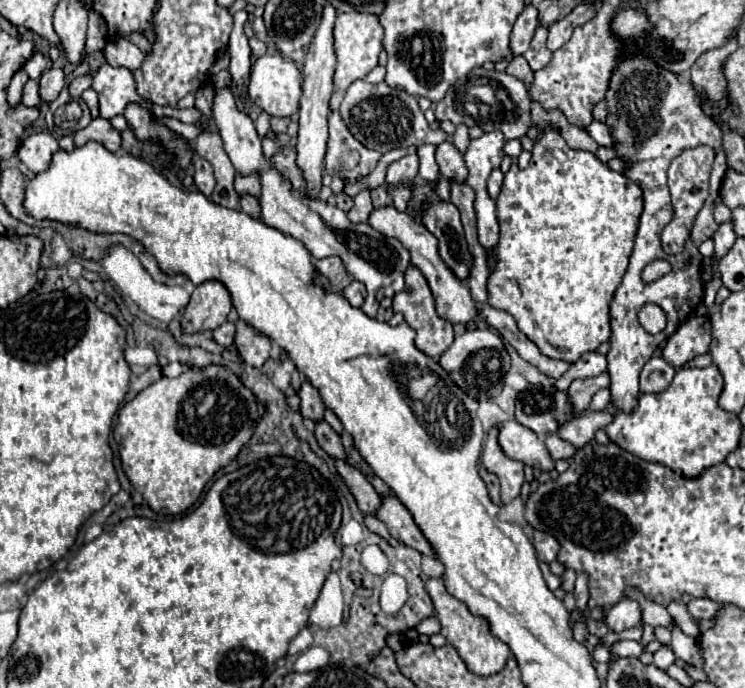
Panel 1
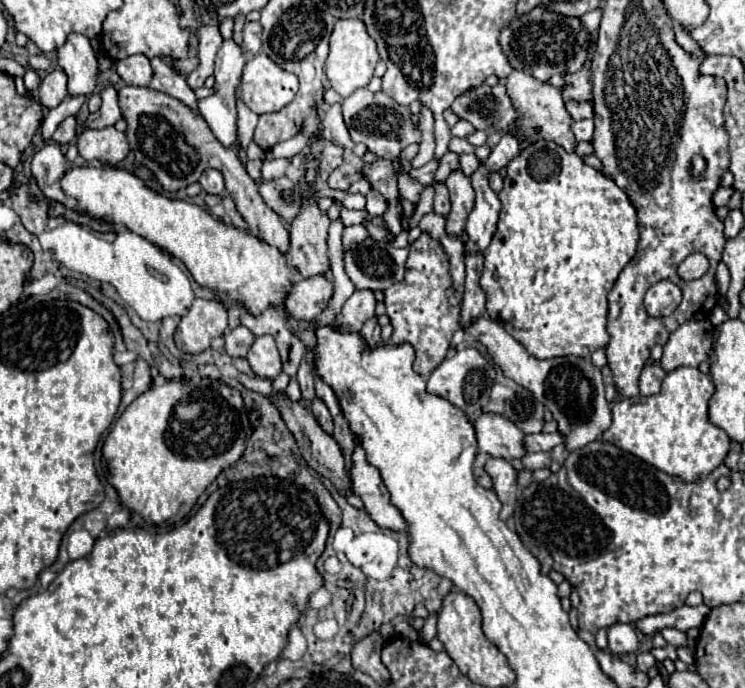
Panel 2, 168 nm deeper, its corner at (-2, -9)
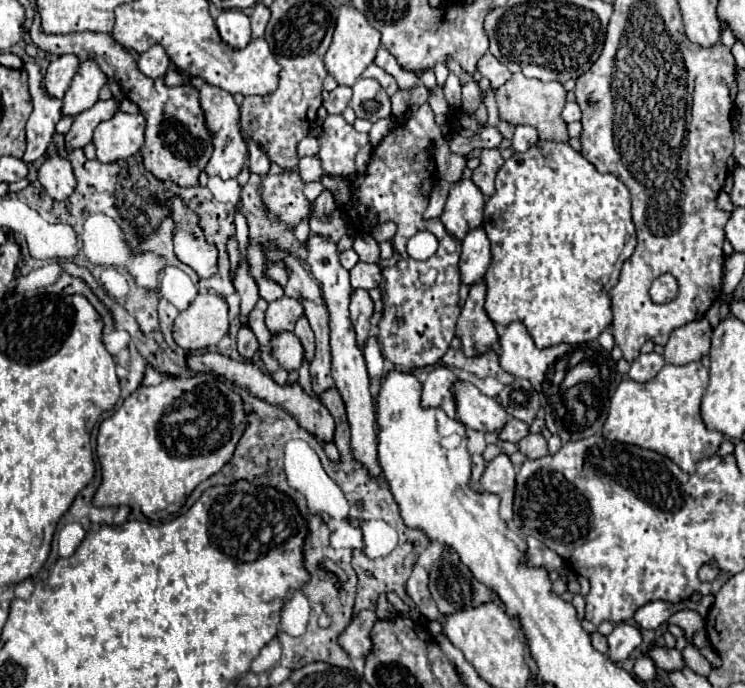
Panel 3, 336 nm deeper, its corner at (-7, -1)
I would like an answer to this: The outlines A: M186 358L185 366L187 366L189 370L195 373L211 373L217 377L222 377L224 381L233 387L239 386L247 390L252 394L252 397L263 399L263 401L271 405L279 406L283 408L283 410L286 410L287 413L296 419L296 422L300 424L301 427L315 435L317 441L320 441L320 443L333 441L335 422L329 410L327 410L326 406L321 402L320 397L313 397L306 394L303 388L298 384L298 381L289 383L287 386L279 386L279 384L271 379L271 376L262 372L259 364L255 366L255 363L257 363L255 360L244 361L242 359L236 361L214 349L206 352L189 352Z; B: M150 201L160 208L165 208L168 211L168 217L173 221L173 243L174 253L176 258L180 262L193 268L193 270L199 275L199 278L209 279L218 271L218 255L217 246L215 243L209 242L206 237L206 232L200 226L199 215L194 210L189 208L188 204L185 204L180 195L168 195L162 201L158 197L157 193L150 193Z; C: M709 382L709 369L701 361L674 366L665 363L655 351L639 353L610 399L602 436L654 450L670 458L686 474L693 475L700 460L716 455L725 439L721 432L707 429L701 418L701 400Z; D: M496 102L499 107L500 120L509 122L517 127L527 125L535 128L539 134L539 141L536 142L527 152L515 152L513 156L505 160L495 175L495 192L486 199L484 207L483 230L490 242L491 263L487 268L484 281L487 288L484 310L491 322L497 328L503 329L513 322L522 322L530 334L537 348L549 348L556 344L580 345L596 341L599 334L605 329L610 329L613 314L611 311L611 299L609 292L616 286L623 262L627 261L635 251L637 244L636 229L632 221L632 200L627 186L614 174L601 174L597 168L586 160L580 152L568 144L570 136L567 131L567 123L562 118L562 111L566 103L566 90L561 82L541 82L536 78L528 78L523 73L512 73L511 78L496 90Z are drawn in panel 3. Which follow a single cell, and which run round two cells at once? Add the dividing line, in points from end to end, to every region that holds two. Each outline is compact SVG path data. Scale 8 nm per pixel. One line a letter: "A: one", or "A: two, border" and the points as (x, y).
A: one
B: one
C: two, border (665, 363), (653, 377), (644, 382), (639, 382), (625, 376)
D: two, border (539, 139), (553, 140), (567, 143)

